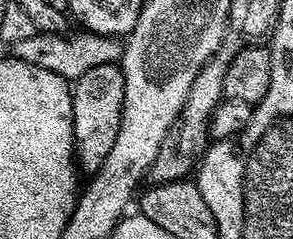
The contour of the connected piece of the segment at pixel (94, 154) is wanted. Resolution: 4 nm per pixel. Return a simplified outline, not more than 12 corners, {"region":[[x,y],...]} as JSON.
{"region":[[107,62],[75,79],[74,158],[91,176],[110,156],[126,80]]}

